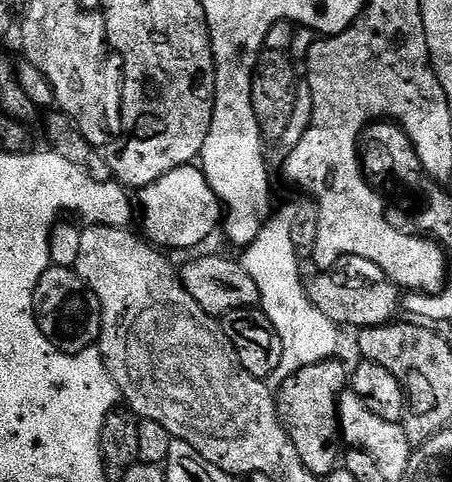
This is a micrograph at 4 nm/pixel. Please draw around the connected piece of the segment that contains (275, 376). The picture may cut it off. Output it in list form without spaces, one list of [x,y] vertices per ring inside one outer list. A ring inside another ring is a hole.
[[[269,216],[258,239],[243,250],[242,264],[246,275],[258,283],[259,308],[264,310],[270,323],[278,331],[282,343],[282,359],[272,373],[271,380],[279,383],[294,375],[302,367],[310,367],[319,361],[327,361],[337,356],[341,330],[308,298],[305,282],[300,282],[301,254],[296,252],[294,239],[290,239],[291,220],[287,216]]]

